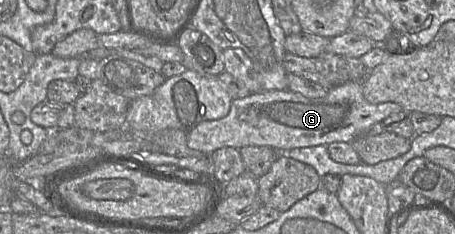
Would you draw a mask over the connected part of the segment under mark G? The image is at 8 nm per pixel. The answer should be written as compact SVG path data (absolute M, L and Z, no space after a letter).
M349 81L328 90L321 98L308 98L290 90L252 93L233 99L227 116L202 121L187 133L187 145L205 155L218 149L246 146L267 146L280 153L291 149L329 145L333 142L352 143L376 123L403 109L394 102L372 104L363 95L362 81Z

